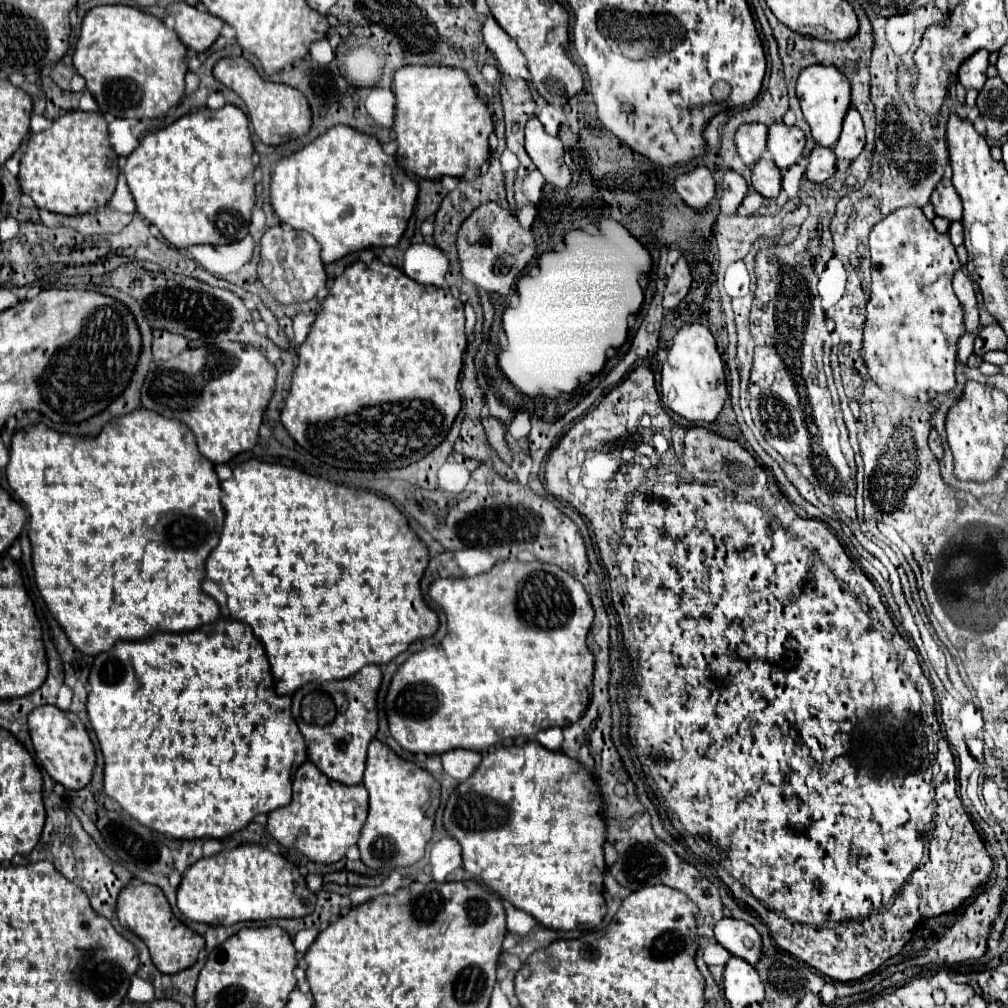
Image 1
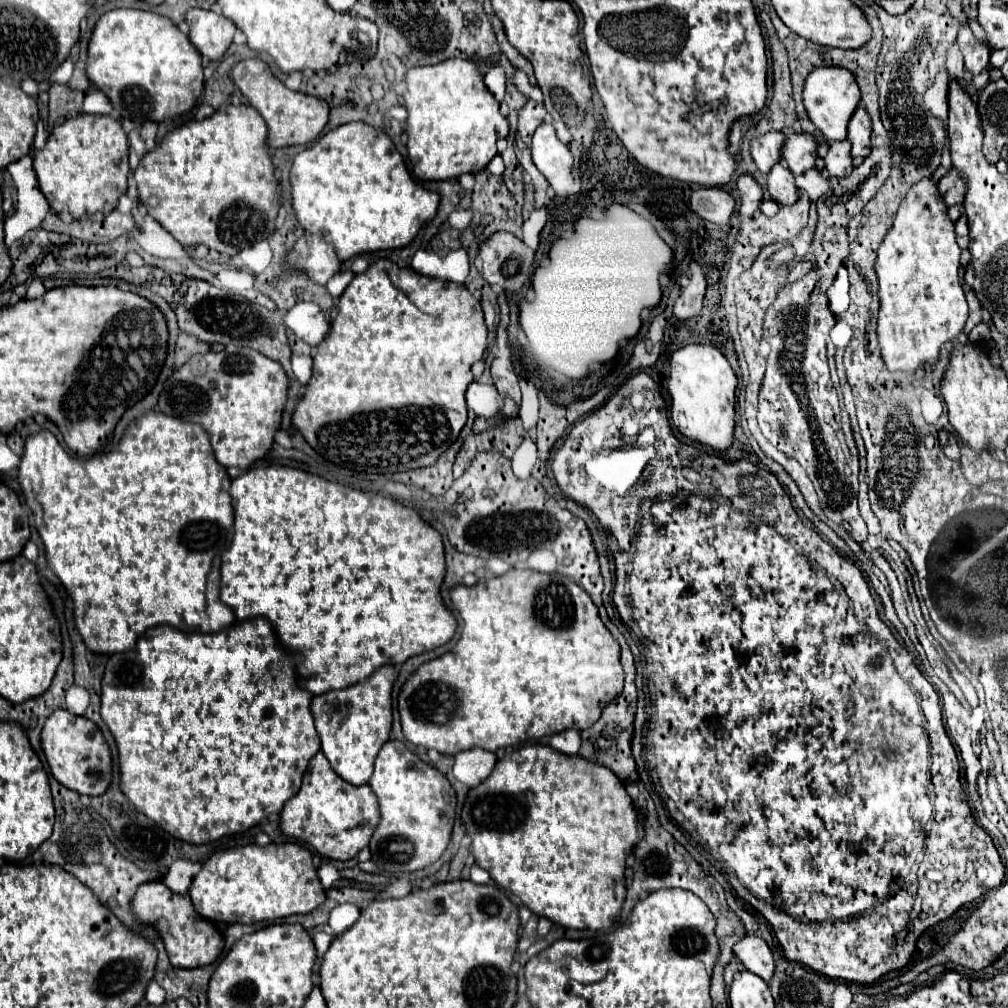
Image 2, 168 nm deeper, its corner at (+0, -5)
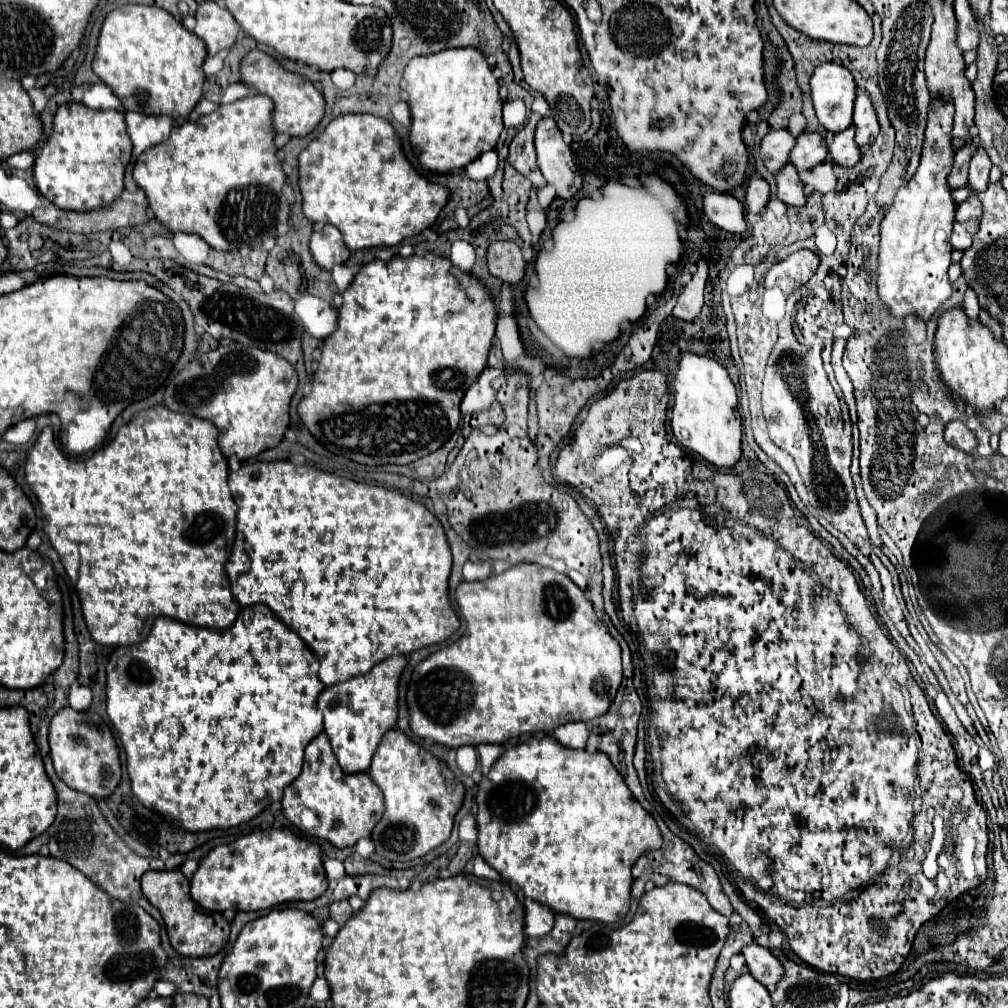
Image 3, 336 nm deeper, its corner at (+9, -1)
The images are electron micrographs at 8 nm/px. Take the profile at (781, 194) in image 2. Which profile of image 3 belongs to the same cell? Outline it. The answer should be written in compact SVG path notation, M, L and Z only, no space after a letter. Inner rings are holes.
M787 163L779 173L777 173L777 197L787 203L787 205L795 205L795 207L803 207L807 203L807 197L803 193L803 183L799 179L797 169Z

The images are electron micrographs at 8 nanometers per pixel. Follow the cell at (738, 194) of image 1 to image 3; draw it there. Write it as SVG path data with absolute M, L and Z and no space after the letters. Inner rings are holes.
M753 175L749 181L747 181L747 211L751 215L757 215L761 209L765 209L767 201L769 201L769 195L771 195L771 189L769 189L769 183L759 177L759 175Z

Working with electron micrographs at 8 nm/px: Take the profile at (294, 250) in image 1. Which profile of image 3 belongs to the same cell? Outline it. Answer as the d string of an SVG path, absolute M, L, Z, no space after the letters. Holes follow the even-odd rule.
M317 225L311 237L311 253L317 261L319 267L331 271L333 265L345 263L351 255L351 251L347 249L343 235L337 227L333 225Z

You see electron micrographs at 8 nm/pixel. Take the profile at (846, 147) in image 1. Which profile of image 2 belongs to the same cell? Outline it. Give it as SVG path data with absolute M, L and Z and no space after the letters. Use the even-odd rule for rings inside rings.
M858 107L848 123L848 139L852 143L852 157L866 157L870 153L870 117L864 107Z

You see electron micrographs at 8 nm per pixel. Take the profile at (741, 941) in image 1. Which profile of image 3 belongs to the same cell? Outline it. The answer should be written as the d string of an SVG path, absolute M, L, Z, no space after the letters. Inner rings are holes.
M751 943L741 953L743 953L745 961L747 961L747 967L749 967L751 975L761 985L765 985L769 991L773 991L775 985L779 983L779 979L785 975L783 963L769 949L765 949L765 947L757 945L757 943Z

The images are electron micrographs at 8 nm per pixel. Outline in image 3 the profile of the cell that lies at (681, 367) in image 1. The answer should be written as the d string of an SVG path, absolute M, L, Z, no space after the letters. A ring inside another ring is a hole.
M685 353L679 363L679 371L675 375L675 405L673 405L673 421L671 421L675 439L683 447L701 455L707 463L719 469L731 469L741 459L741 415L737 407L739 407L737 391L729 379L727 369L709 357Z

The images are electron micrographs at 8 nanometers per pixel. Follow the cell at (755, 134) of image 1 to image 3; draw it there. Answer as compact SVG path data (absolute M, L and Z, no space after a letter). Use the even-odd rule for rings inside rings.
M787 129L769 131L761 141L761 157L771 173L777 173L789 163L789 153L795 145L795 137Z

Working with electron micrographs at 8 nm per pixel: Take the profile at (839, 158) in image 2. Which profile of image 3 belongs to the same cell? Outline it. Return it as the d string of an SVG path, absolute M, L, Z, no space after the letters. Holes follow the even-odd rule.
M849 127L833 137L833 143L829 145L829 155L833 157L833 163L841 167L853 167L859 163L861 151L855 143L855 127Z

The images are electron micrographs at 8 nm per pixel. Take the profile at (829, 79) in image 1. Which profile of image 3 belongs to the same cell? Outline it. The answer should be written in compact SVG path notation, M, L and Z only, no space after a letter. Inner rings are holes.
M823 63L811 77L811 99L821 125L839 133L853 125L855 81L853 75L837 63Z

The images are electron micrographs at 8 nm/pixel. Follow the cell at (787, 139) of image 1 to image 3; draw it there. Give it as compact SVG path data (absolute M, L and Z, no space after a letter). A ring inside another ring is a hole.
M805 131L797 137L797 145L791 151L791 163L797 167L797 171L809 171L815 165L823 163L829 155L829 149L825 145L825 139L819 133Z

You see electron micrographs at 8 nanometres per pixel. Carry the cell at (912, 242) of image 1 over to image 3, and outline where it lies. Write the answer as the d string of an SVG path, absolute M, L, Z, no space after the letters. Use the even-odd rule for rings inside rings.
M933 97L929 105L929 121L925 129L925 143L921 151L921 163L911 181L901 187L895 201L881 223L881 251L877 269L879 297L891 309L895 317L907 317L911 313L921 319L929 319L939 305L951 295L951 283L947 267L951 263L949 235L953 229L957 203L951 197L947 175L953 167L953 101L947 97Z

